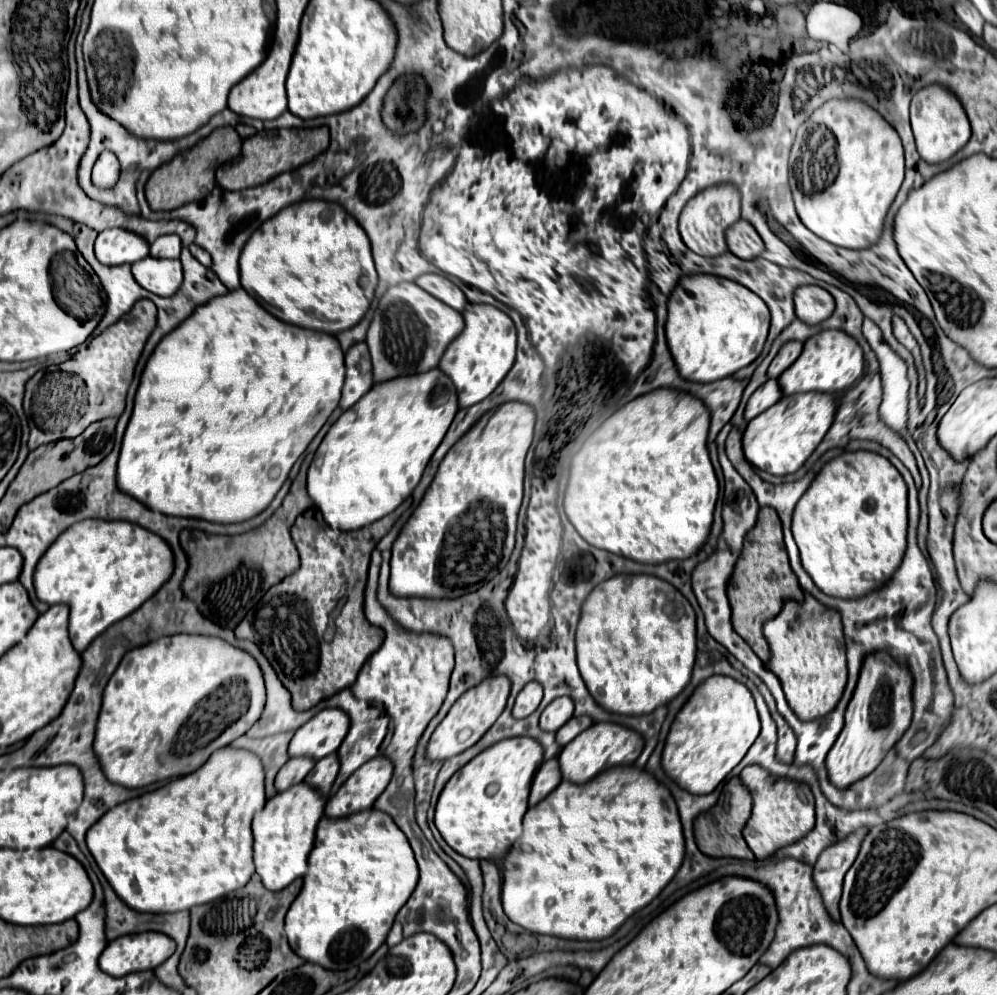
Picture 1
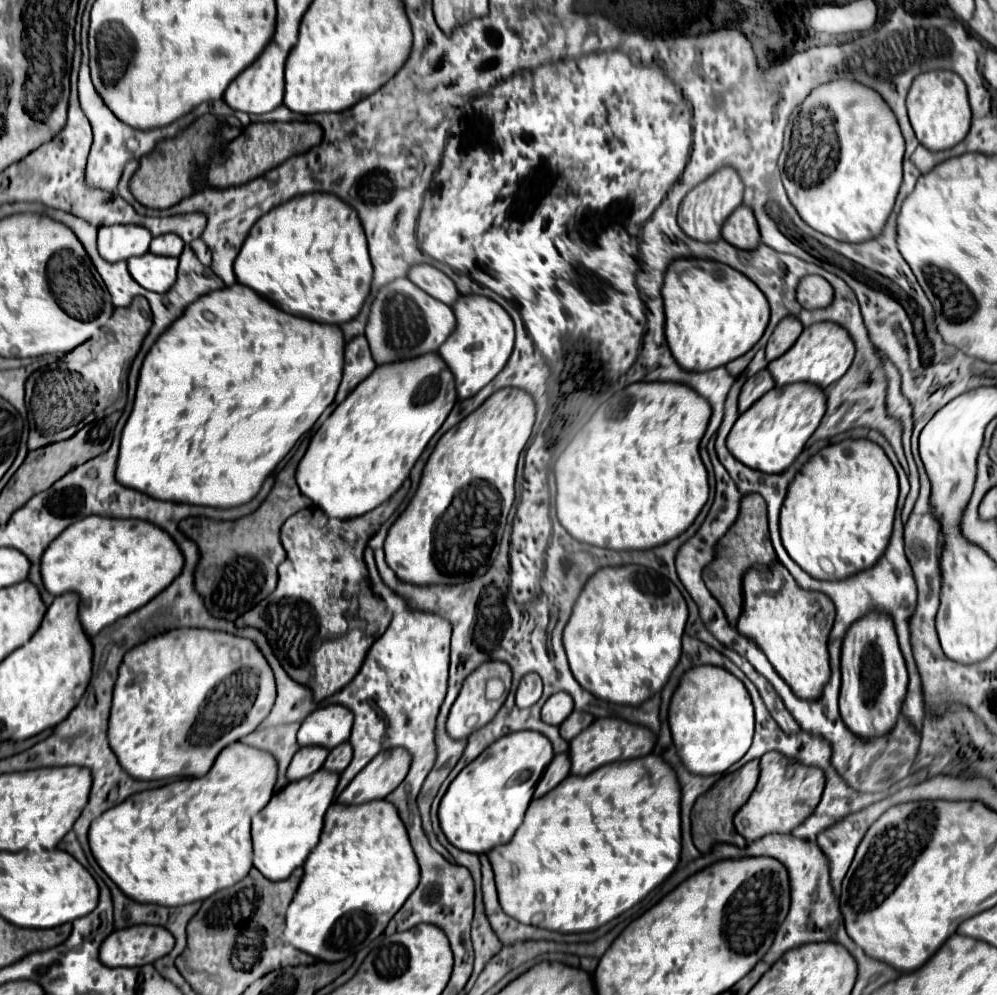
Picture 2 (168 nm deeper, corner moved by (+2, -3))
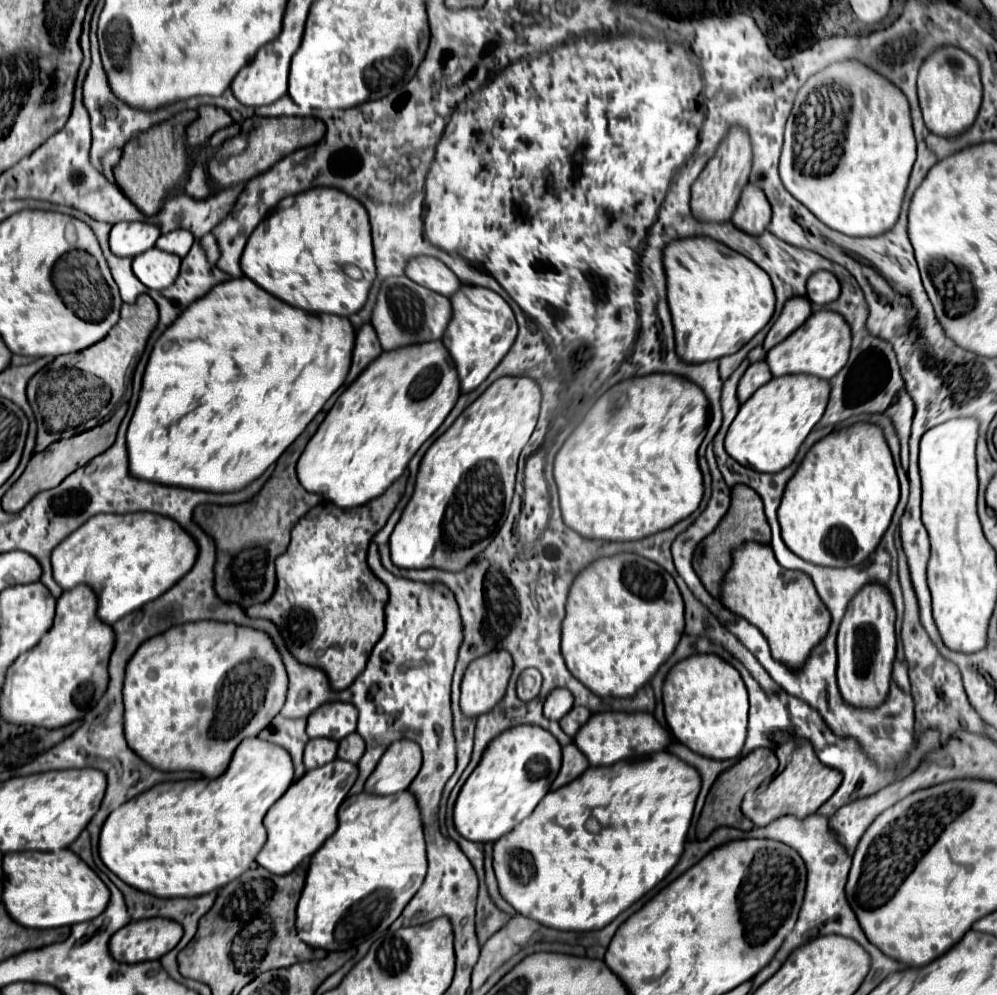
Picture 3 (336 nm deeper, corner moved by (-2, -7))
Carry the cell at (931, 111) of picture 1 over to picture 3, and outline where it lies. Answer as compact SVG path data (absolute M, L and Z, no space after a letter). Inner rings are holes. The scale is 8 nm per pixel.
M941 48L939 52L933 52L919 68L917 96L925 126L931 134L941 138L961 136L973 126L981 106L979 66L959 48Z

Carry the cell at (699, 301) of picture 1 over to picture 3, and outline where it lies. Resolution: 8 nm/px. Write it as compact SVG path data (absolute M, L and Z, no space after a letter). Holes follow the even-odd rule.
M675 240L665 248L667 302L675 326L677 356L687 364L703 364L739 352L775 312L775 294L769 276L749 258L707 240Z

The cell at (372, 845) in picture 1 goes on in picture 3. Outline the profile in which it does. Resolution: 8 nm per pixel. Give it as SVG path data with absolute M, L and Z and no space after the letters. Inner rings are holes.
M405 790L391 796L369 796L361 792L345 798L337 816L339 826L335 834L311 856L305 888L297 906L297 934L301 942L327 952L349 950L369 936L385 932L417 894L427 872L423 826L411 792Z

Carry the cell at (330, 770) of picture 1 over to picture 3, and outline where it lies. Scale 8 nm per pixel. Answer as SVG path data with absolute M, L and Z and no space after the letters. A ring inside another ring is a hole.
M353 732L351 736L347 736L347 738L343 738L343 740L339 742L337 758L339 758L339 760L347 760L347 762L351 762L351 764L357 764L359 758L363 756L363 752L365 752L363 738L361 738L357 732Z

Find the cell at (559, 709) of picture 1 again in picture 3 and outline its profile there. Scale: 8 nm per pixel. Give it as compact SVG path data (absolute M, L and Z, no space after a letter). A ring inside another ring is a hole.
M557 688L555 692L551 692L551 696L545 698L545 706L543 706L543 714L549 720L561 720L565 714L569 714L573 708L573 694L569 690Z

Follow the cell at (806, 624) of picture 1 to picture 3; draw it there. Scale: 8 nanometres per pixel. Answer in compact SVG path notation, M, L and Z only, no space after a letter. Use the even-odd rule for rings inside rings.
M747 542L743 548L735 550L733 566L723 582L721 604L757 626L767 638L775 660L791 670L803 668L811 650L827 636L831 626L831 614L811 578L803 572L781 568L771 546L765 544Z

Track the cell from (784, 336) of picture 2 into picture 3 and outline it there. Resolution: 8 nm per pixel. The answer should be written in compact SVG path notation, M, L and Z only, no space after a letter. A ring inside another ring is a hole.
M789 300L779 316L779 320L771 326L763 348L769 352L773 346L781 344L781 340L789 338L807 318L811 316L811 302L805 300Z

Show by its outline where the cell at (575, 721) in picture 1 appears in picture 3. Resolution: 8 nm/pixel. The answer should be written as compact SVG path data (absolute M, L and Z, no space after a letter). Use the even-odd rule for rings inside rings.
M575 706L559 724L561 724L561 730L563 730L567 736L573 738L573 736L579 732L579 728L581 728L583 724L587 724L589 718L591 718L591 712L589 712L587 708Z

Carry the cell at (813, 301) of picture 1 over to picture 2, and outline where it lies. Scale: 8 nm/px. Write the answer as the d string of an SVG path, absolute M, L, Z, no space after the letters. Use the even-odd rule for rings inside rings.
M805 276L797 288L797 300L807 310L825 308L833 300L833 288L821 276Z

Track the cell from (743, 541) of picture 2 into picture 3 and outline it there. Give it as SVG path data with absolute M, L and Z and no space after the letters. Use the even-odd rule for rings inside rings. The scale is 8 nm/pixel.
M735 486L731 492L731 508L725 514L725 518L721 520L721 524L715 528L715 532L711 532L699 546L697 556L695 556L695 572L699 576L699 580L703 582L705 590L713 596L713 598L721 598L721 584L723 578L727 574L727 570L731 568L731 558L733 552L737 548L741 548L745 542L759 542L759 544L769 544L771 542L771 530L767 524L767 518L763 514L763 500L761 496L749 488L749 486Z

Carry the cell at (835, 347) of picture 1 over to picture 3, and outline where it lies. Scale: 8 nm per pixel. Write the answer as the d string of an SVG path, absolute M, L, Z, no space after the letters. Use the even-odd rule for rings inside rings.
M815 312L807 318L807 322L793 332L791 338L783 340L771 352L767 352L765 362L771 368L775 378L789 376L789 374L811 374L823 380L831 380L841 368L847 364L851 350L851 328L841 314L835 312Z

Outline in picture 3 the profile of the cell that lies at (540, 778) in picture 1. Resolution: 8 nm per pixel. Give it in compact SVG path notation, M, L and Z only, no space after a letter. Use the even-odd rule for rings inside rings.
M567 744L563 748L563 764L561 764L561 770L559 770L557 778L551 784L551 790L557 790L557 788L569 784L577 776L581 776L587 768L589 768L589 764L587 764L587 758L583 756L583 752L579 752L579 748L575 748L575 744Z

